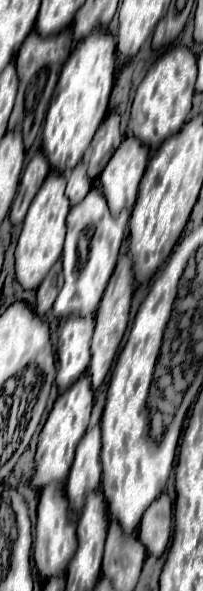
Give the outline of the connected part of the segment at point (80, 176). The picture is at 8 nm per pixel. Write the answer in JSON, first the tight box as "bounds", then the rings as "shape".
{"bounds":[66,160,92,204],"shape":[[[84,160],[76,164],[76,168],[68,174],[68,184],[66,184],[66,196],[70,198],[70,204],[78,204],[86,192],[90,190],[92,182],[88,182],[88,172],[84,166]]]}

